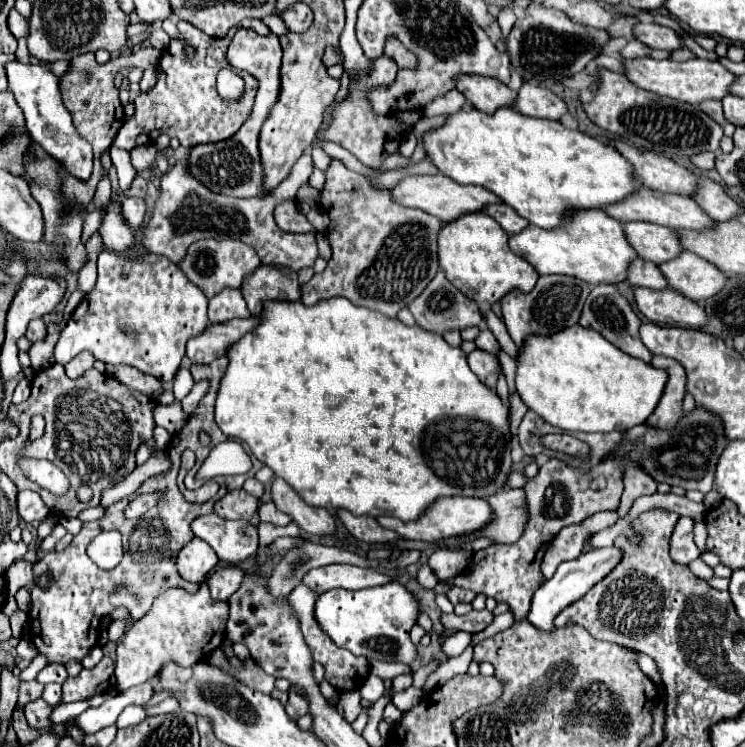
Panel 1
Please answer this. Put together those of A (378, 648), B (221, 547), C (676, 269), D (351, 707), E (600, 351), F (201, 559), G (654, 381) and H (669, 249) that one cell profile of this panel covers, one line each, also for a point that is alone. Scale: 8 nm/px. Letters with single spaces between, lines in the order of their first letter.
A
B
C
D
E G
F
H

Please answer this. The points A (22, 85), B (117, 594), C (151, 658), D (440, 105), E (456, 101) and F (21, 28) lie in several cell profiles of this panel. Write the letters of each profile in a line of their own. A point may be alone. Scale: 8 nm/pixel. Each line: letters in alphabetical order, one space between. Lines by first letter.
A
B
C
D E
F

